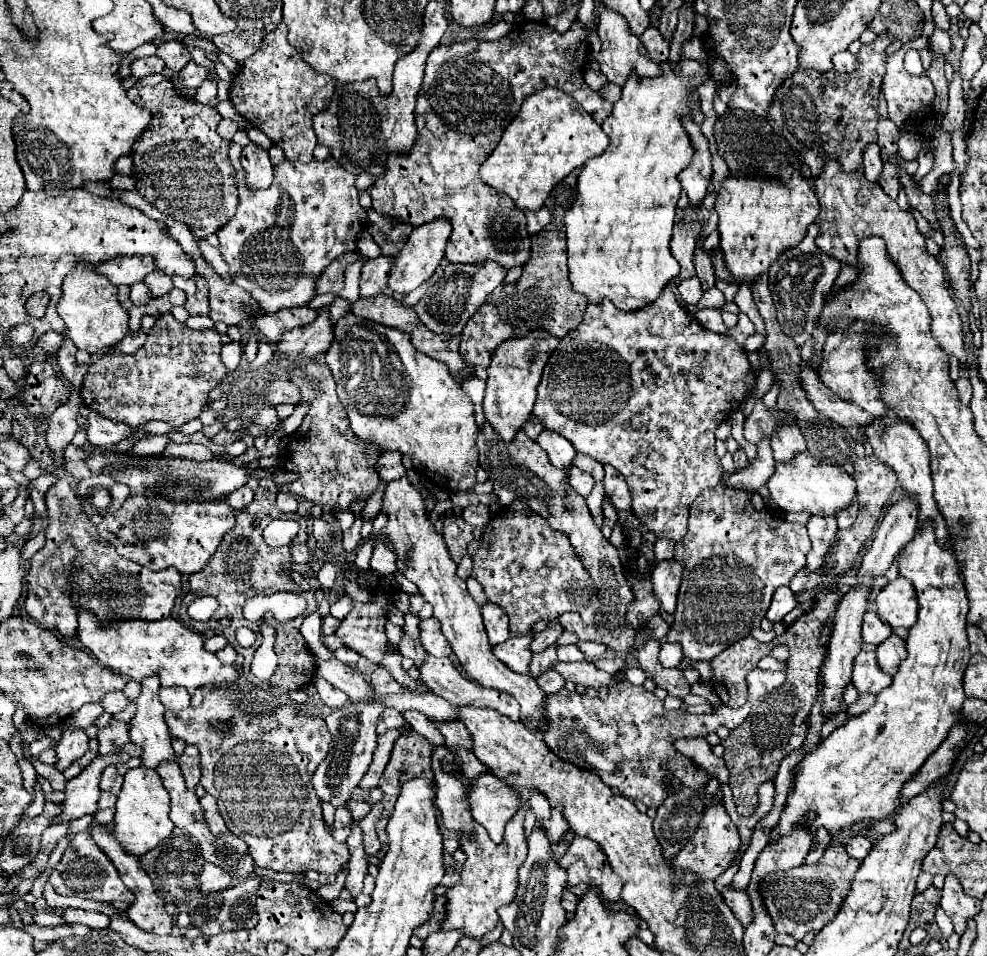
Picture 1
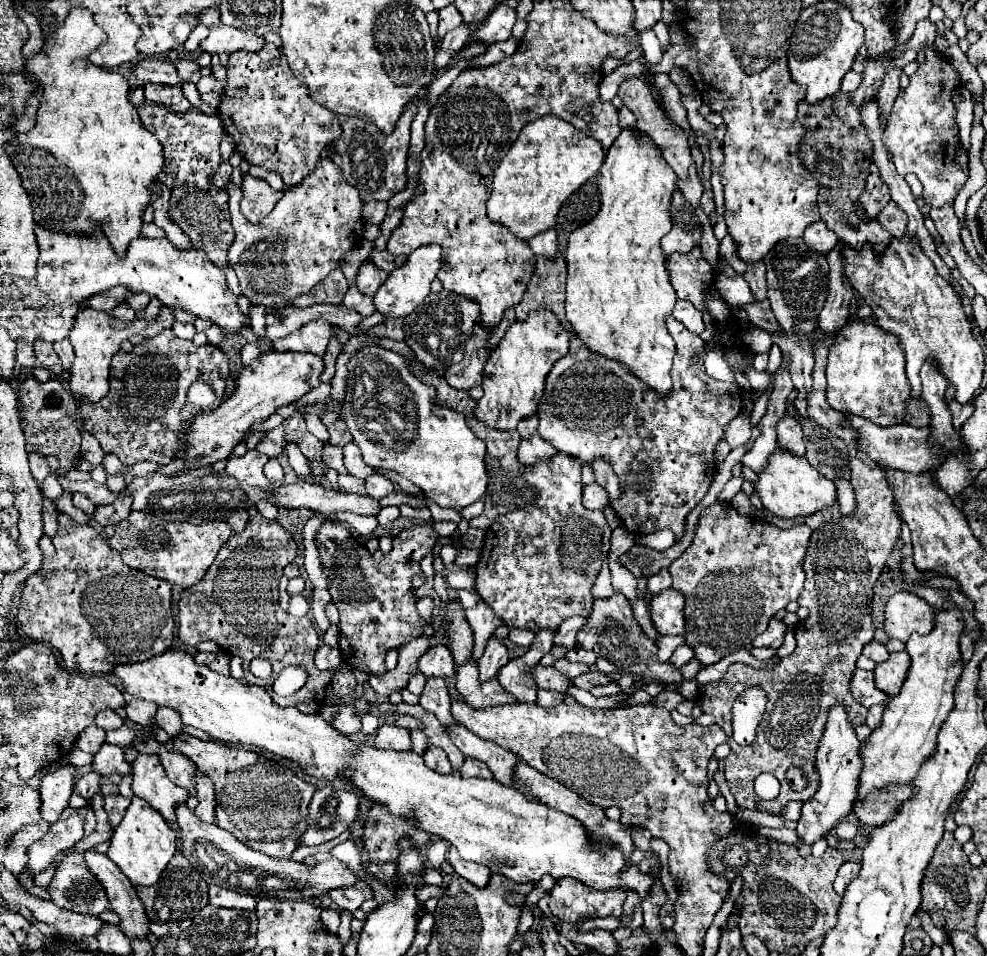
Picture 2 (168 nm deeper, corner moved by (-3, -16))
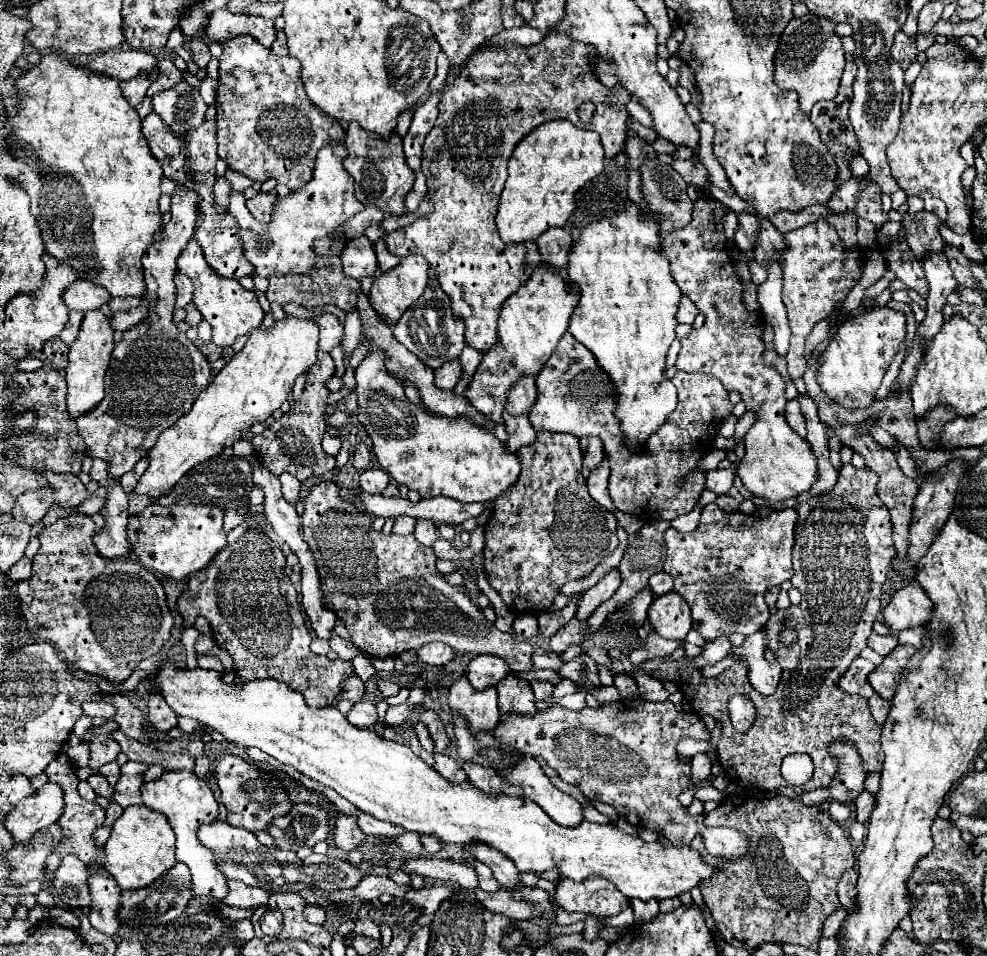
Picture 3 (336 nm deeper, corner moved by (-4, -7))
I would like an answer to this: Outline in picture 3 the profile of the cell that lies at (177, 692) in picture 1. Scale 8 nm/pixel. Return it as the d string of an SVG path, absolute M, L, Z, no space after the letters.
M152 693L150 701L148 701L148 717L146 721L160 733L168 733L172 727L178 725L178 715L170 709L170 705L166 703L166 699L162 699L162 695Z

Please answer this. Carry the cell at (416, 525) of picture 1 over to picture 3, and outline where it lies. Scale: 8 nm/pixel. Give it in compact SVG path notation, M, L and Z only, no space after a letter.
M466 675L454 681L454 685L450 687L448 705L454 711L466 715L472 733L490 731L500 717L496 687L486 687L486 691L476 691L466 679Z

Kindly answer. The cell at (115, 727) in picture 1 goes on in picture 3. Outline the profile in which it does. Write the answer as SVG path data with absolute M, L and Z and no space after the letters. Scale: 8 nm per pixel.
M94 735L90 741L90 769L98 771L102 765L110 763L116 759L116 755L120 753L120 745L106 735Z

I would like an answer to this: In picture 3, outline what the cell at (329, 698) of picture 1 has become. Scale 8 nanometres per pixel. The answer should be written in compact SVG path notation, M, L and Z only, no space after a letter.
M360 701L360 703L356 703L356 705L348 711L346 719L348 719L352 725L356 725L356 727L374 725L374 723L378 721L376 707L374 707L374 703L370 703L370 701Z

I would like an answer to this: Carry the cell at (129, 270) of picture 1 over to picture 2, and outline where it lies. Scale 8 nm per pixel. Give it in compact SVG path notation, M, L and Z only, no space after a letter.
M111 288L107 292L89 296L87 300L81 302L81 308L93 308L93 310L101 310L101 312L113 312L115 306L119 306L123 302L123 296L127 294L127 288Z

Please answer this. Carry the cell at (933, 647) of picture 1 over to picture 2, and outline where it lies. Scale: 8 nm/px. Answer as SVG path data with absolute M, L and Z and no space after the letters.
M941 610L935 618L935 628L927 634L927 636L919 636L913 634L907 644L905 650L911 656L911 668L909 668L909 676L901 688L901 692L889 700L887 708L885 708L885 716L883 716L883 724L881 728L873 730L871 736L867 738L867 742L861 748L861 758L863 758L863 772L861 772L861 786L859 786L859 798L865 798L873 788L883 788L883 786L903 786L909 784L913 780L913 776L917 774L917 768L921 768L923 760L929 758L935 748L937 748L937 732L943 724L943 720L947 718L947 714L953 710L955 702L953 702L953 690L957 680L961 678L963 672L963 662L961 662L961 652L959 652L959 636L963 632L963 618L959 610Z

